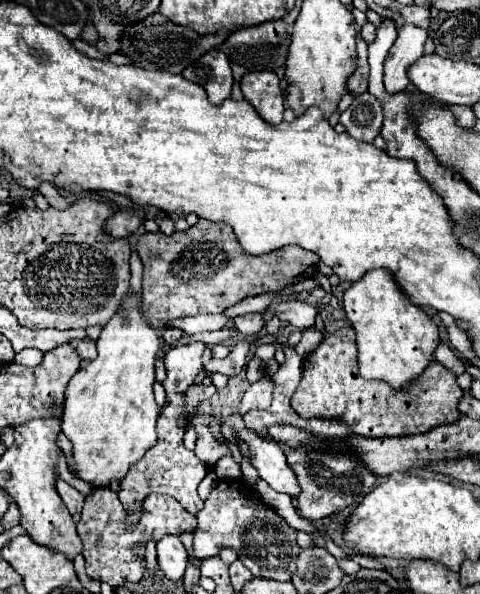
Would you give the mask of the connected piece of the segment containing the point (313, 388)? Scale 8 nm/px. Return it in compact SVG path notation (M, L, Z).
M344 327L326 335L318 349L304 359L302 381L292 397L292 407L298 415L306 417L342 419L350 425L352 433L360 437L384 439L418 435L438 425L458 421L458 399L462 395L456 375L438 361L432 361L418 379L402 389L394 389L386 381L362 379L356 359L356 333L352 327Z

